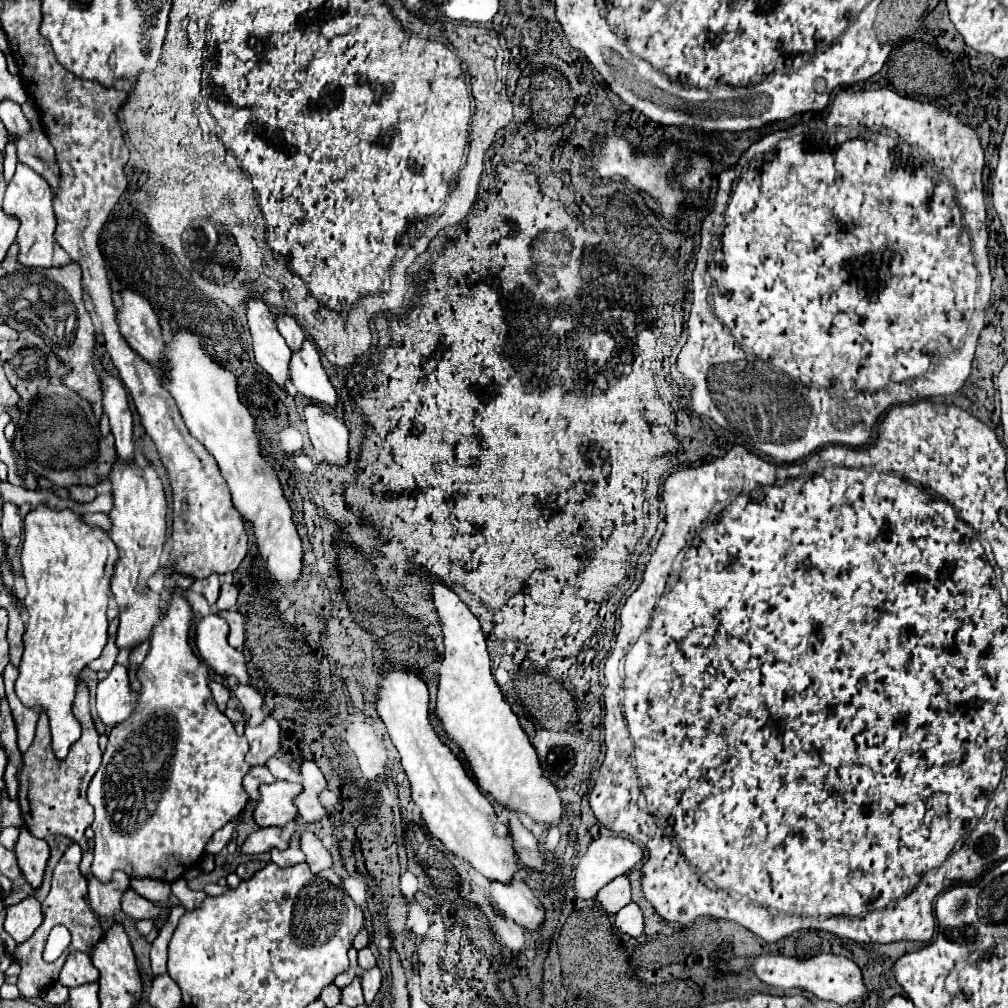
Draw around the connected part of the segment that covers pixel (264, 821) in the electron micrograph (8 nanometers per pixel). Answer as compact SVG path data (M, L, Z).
M274 781L272 785L260 785L260 799L254 807L254 821L258 827L284 827L296 819L294 797L298 795L300 783Z

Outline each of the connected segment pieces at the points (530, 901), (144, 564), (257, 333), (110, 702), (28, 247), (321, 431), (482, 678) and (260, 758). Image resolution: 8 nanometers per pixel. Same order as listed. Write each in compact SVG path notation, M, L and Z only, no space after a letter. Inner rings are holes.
M512 877L510 883L490 881L490 895L502 913L516 921L520 927L536 931L542 925L544 907L526 885L526 881L520 881L516 877Z
M116 459L108 475L108 481L112 487L110 491L114 503L114 507L108 513L112 521L108 535L118 547L118 561L114 565L110 585L110 591L114 593L116 603L120 607L120 627L116 643L120 649L132 649L136 647L136 643L150 639L150 631L160 615L160 597L148 589L146 581L156 573L162 559L162 547L166 539L166 499L162 483L150 463L146 467L138 467L134 461L124 463Z
M248 297L246 299L246 319L248 319L250 335L252 335L252 351L254 351L256 363L280 387L284 387L288 379L290 349L284 337L278 333L268 305L258 297Z
M116 663L104 681L98 681L96 689L96 709L106 727L128 719L132 707L136 707L138 695L132 693L128 683L128 671L124 665Z
M18 163L16 173L6 189L4 207L10 217L16 217L20 221L20 229L16 235L16 243L20 247L18 251L18 263L24 267L52 267L52 247L54 247L54 229L56 229L56 215L52 209L52 189L44 177L40 177L36 171L32 171L28 165Z
M310 403L304 407L304 423L312 445L328 463L348 463L348 429L336 415L324 411L318 403Z
M432 583L430 597L444 639L438 697L432 711L434 717L440 721L444 735L464 753L468 769L484 793L510 811L526 813L534 821L556 825L562 817L558 789L542 775L534 747L490 673L490 655L478 619L454 591L440 583Z
M266 717L256 727L246 723L244 731L246 731L248 743L250 743L250 751L246 753L248 765L264 765L272 755L278 753L282 731L280 731L280 725L276 723L276 719Z

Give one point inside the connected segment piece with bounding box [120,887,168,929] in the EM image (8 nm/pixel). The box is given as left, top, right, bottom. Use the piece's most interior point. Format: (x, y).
(134, 905)

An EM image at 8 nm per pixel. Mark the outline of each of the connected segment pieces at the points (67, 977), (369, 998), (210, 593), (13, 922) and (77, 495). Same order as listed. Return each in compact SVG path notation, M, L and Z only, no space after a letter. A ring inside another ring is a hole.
M70 951L62 973L60 973L60 983L66 987L78 987L84 983L92 983L100 977L100 973L92 967L90 955L80 953L80 951Z
M372 967L372 969L366 969L366 971L360 971L360 979L362 979L362 991L364 991L364 999L366 1003L370 1005L380 989L380 983L382 983L382 975L380 975L380 969L378 967Z
M210 575L206 579L200 579L200 581L194 581L194 585L190 587L192 591L196 593L202 593L206 599L208 599L208 605L214 605L218 595L220 595L220 581L218 581L218 575Z
M30 897L18 905L8 907L4 929L14 937L16 943L24 943L32 937L32 933L38 929L42 919L44 919L44 913L42 913L40 901Z
M72 485L72 487L68 487L68 495L70 495L70 499L74 499L78 503L90 503L90 501L94 501L96 491L94 491L94 487Z

